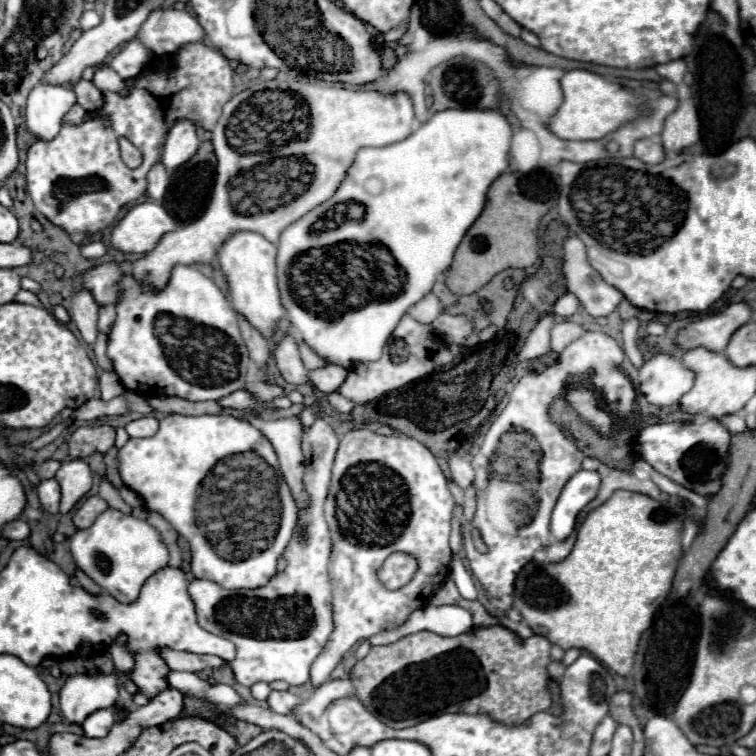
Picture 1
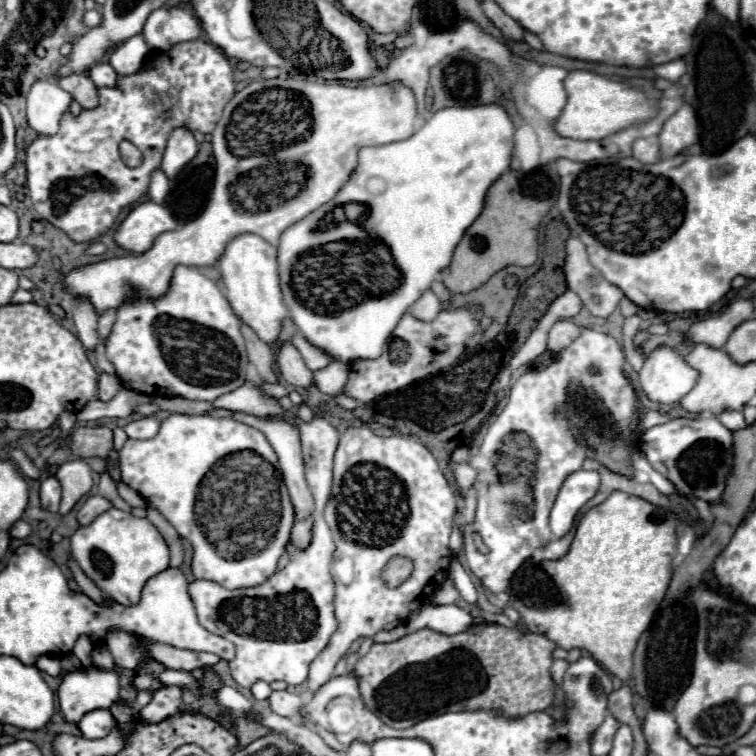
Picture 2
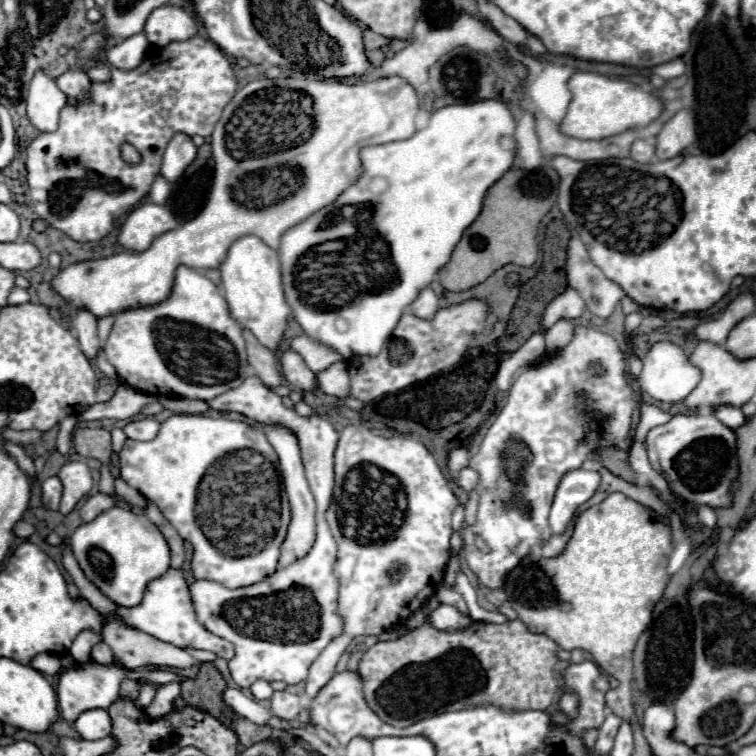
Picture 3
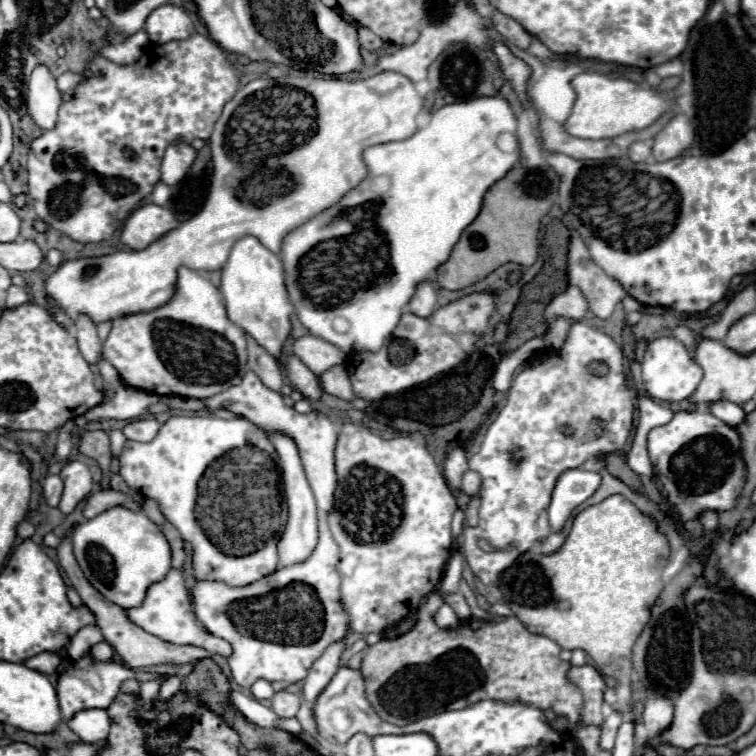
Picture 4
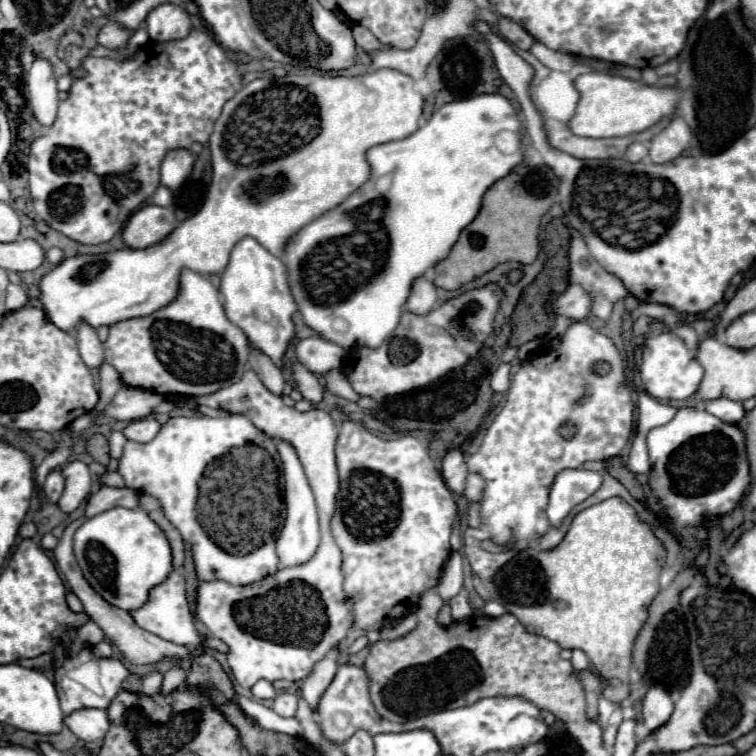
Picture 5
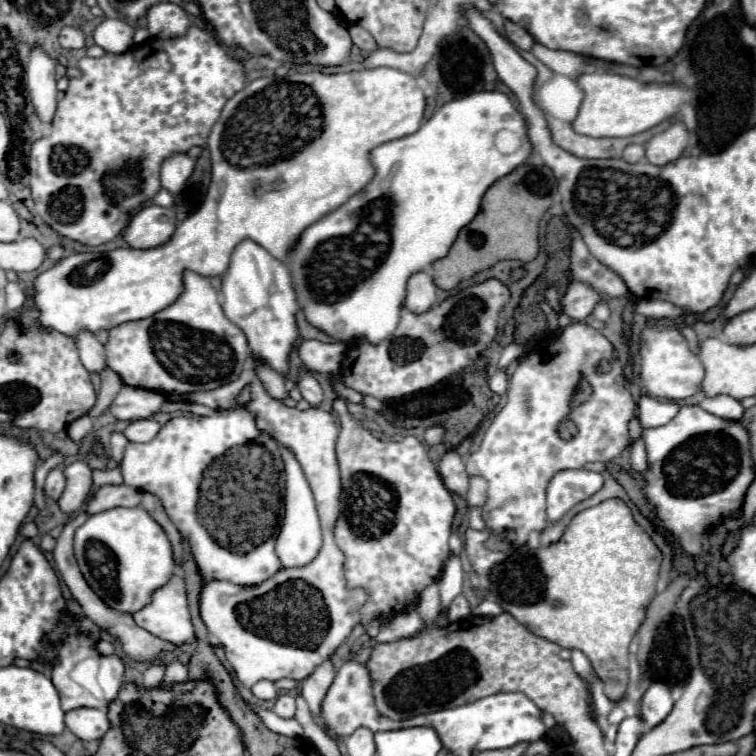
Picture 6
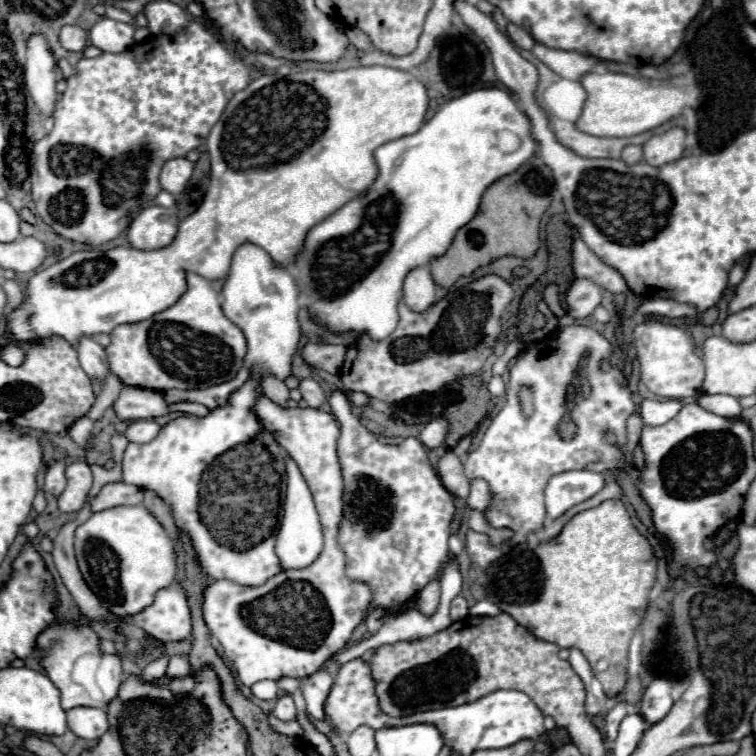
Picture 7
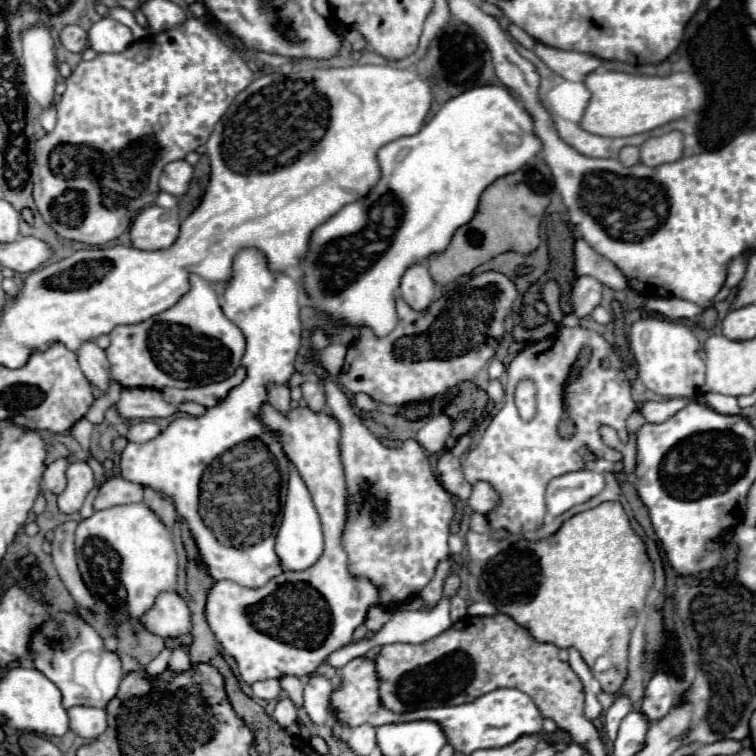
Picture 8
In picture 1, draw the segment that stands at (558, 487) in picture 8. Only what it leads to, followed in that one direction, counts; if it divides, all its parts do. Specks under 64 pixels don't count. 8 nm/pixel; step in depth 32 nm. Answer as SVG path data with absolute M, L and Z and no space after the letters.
M580 470L574 478L568 480L568 484L564 486L564 490L554 506L552 520L550 520L552 536L558 542L566 540L574 532L578 514L584 510L584 506L588 502L592 502L596 498L598 488L600 488L600 474L598 472Z

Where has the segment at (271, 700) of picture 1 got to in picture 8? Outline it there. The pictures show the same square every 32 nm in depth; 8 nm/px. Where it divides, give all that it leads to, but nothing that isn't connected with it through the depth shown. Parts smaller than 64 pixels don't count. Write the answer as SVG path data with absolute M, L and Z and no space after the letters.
M290 698L278 700L272 718L274 718L280 726L290 726L290 724L294 724L294 722L298 720L298 714L296 714L296 708L294 708L292 700L290 700Z

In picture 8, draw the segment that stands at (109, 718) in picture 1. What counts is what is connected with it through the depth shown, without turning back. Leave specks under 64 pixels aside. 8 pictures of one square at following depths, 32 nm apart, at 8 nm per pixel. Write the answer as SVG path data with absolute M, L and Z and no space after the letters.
M74 706L68 710L68 718L70 718L70 730L88 740L94 740L108 728L106 710L102 708Z

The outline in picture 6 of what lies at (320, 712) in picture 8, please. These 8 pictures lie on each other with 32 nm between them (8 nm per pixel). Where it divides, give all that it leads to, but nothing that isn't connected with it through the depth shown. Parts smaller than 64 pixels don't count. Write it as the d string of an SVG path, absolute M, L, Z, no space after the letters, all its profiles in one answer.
M328 656L328 660L324 660L324 664L320 664L316 668L316 672L312 672L300 686L300 694L304 696L304 700L310 706L312 714L320 714L320 704L324 694L328 692L332 680L334 680L334 666L332 666L332 656Z

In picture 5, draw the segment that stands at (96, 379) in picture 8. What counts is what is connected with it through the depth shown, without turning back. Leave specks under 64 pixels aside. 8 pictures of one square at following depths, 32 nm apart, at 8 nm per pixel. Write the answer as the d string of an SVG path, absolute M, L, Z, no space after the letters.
M80 324L80 328L76 328L76 340L80 356L86 362L86 366L98 368L104 362L104 346L98 340L96 330L88 328L88 324Z

